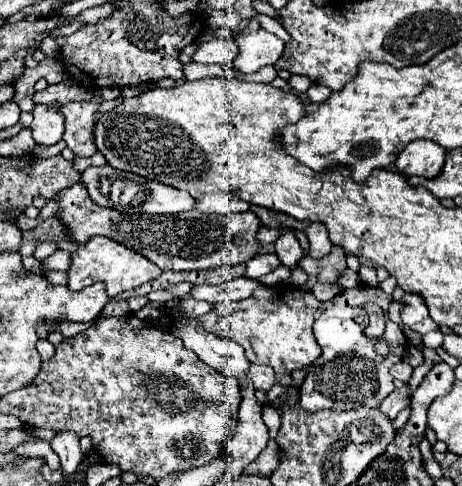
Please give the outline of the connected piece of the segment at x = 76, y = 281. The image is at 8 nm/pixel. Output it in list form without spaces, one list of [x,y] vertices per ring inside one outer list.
[[[95,236],[95,238],[89,238],[89,242],[81,244],[75,252],[71,252],[71,264],[67,270],[67,288],[77,292],[89,284],[105,282],[107,294],[115,296],[115,294],[131,290],[139,284],[145,284],[161,274],[163,274],[163,270],[159,266],[155,266],[151,260],[147,260],[145,256],[141,256],[105,236]]]

